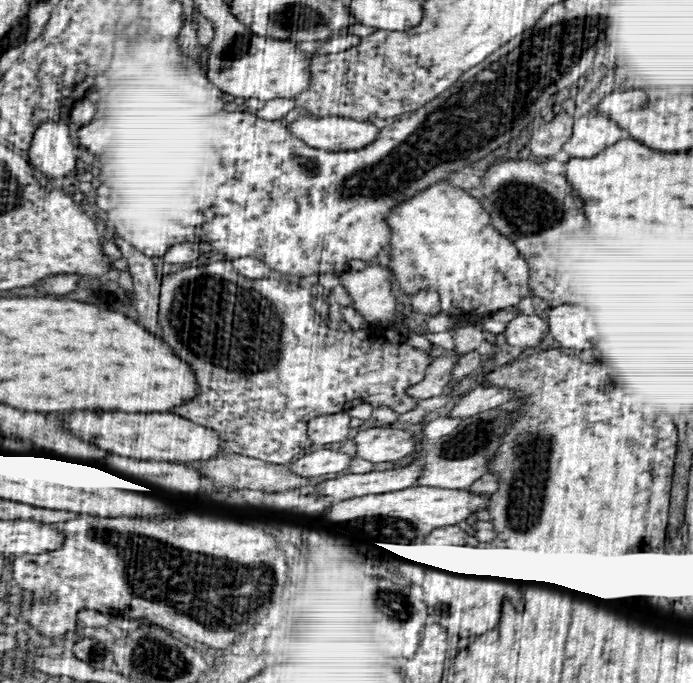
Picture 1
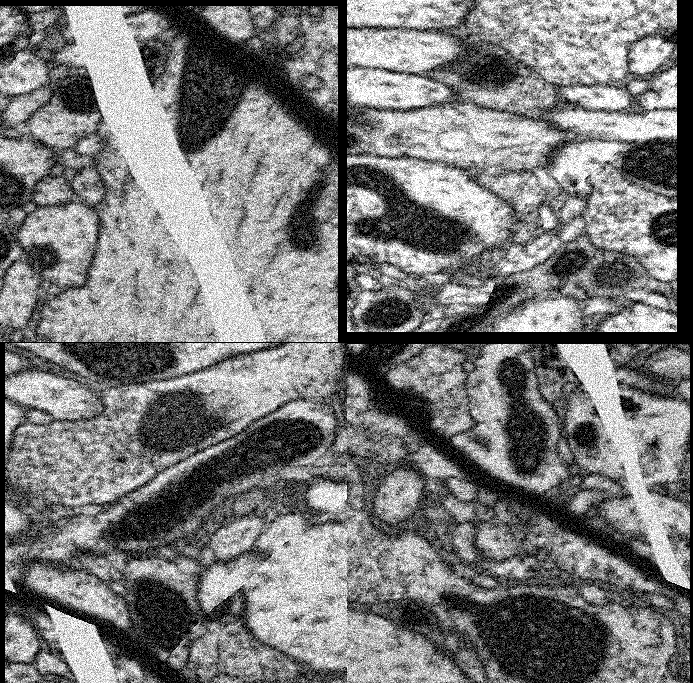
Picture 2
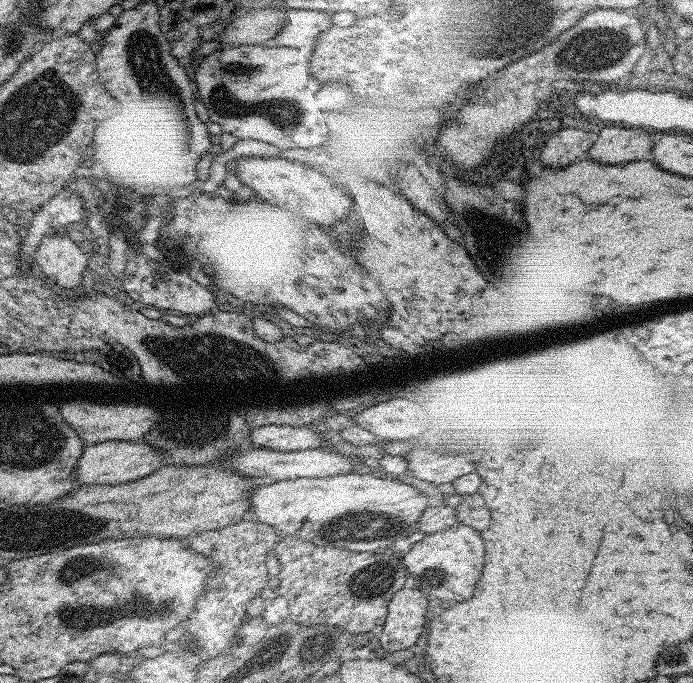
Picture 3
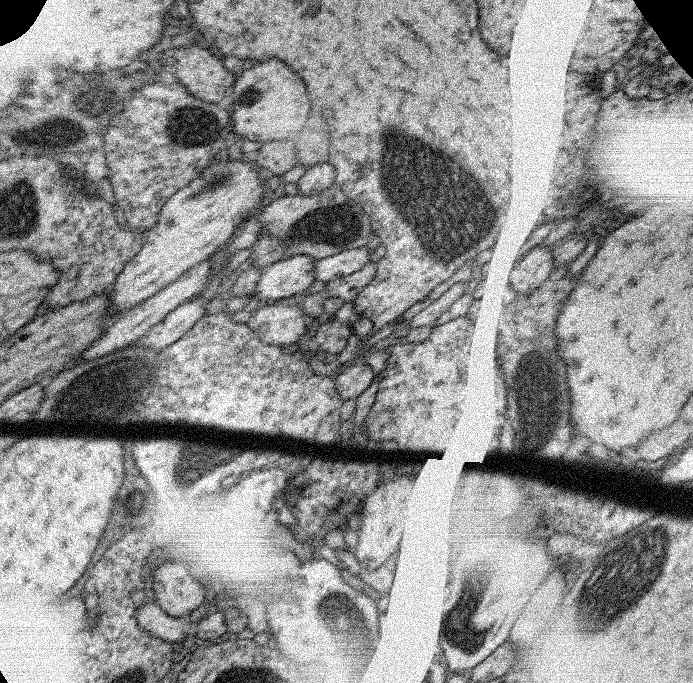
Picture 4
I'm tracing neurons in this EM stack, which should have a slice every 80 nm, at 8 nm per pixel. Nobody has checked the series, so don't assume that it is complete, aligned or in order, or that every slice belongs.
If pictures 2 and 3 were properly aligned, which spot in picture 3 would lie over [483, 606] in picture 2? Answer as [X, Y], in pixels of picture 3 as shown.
[177, 347]

